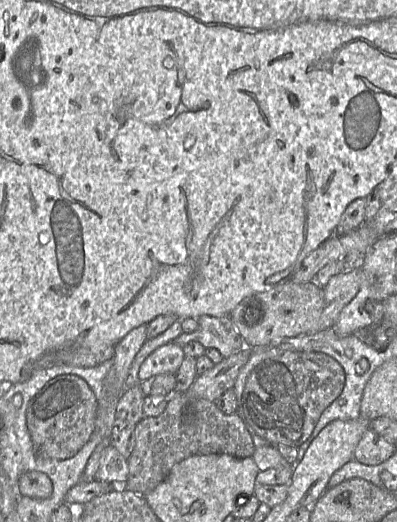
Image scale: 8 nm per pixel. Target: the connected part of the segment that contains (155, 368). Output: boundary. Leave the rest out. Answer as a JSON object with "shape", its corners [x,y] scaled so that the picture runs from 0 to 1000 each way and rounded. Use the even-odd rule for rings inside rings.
{"shape":[[[438,655],[406,663],[358,695],[348,724],[353,730],[365,730],[401,716],[426,715],[441,718],[466,682],[456,663]]]}

